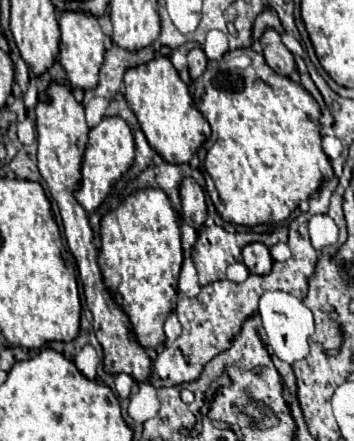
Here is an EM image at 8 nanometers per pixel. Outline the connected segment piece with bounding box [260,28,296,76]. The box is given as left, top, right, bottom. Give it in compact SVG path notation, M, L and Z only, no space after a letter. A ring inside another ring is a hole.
M268 28L268 30L264 30L264 34L262 34L262 38L260 38L260 42L262 42L262 48L264 48L264 58L266 58L266 64L274 70L274 72L278 72L278 74L282 74L282 76L290 76L292 72L294 72L294 56L292 56L292 52L282 44L282 40L280 40L280 34L276 32L276 30L272 30L272 28Z

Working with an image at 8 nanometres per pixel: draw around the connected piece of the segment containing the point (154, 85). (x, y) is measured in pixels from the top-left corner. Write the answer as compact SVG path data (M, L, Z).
M158 56L142 66L128 68L128 72L124 72L124 98L136 114L150 146L168 162L188 162L210 136L208 120L204 120L200 110L194 106L188 86L180 80L168 56Z

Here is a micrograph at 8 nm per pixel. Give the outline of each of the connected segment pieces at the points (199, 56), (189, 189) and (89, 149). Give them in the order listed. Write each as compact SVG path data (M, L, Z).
M192 48L188 52L188 68L190 68L192 80L196 80L198 76L202 76L206 64L208 64L208 58L206 58L206 54L204 54L202 48Z
M184 178L180 184L180 200L182 200L182 214L184 220L198 230L206 220L206 200L204 190L194 178Z
M104 116L102 122L98 126L94 126L88 134L88 144L86 144L86 152L84 152L84 160L82 160L82 168L80 168L82 180L80 180L78 190L74 192L76 200L86 208L86 212L96 210L104 202L112 184L130 168L132 160L134 160L132 130L118 116Z

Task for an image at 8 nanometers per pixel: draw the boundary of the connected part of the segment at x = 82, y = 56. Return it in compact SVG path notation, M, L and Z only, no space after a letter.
M62 12L58 22L60 22L60 32L62 32L60 62L66 70L68 82L80 90L94 88L98 84L98 70L104 62L104 52L106 52L106 46L104 46L106 36L100 28L100 20L92 16L90 12Z

